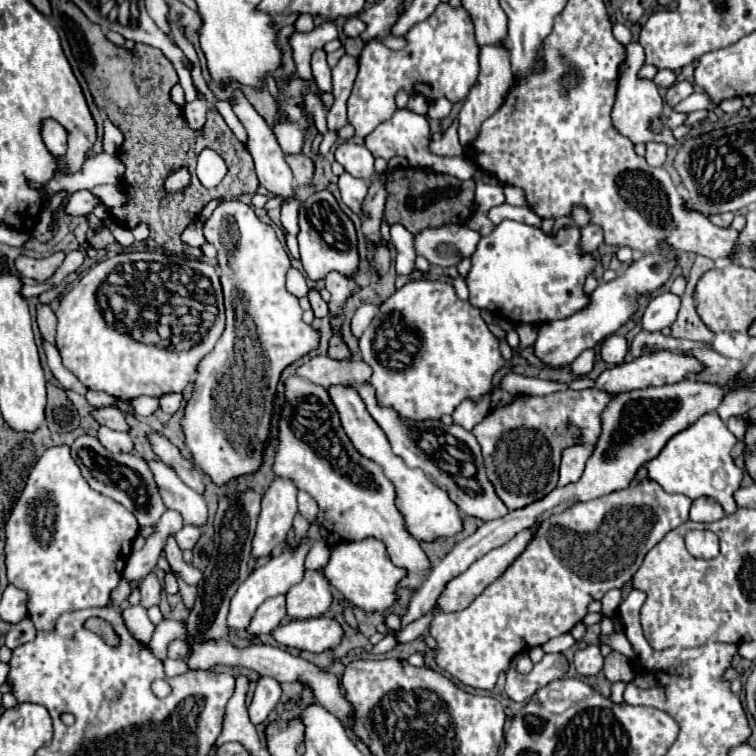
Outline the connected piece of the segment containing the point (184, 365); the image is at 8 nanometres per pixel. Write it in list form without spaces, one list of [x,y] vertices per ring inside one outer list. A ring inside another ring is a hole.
[[[164,252],[164,256],[160,256],[160,264],[156,264],[156,268],[164,268],[164,292],[180,284],[180,324],[170,330],[180,332],[180,336],[168,336],[164,348],[156,348],[156,344],[140,344],[138,340],[132,340],[132,336],[116,332],[116,328],[108,328],[108,324],[104,324],[104,316],[100,316],[100,304],[96,304],[96,288],[100,288],[100,284],[104,284],[104,280],[128,258],[136,256],[120,254],[98,262],[68,294],[62,296],[56,312],[56,348],[62,354],[64,366],[90,390],[102,390],[114,398],[126,400],[134,400],[144,394],[160,398],[170,392],[182,392],[194,380],[198,362],[212,352],[224,330],[224,300],[216,268],[196,258],[184,260],[184,256],[178,254]],[[188,316],[194,320],[192,326],[186,324]]]

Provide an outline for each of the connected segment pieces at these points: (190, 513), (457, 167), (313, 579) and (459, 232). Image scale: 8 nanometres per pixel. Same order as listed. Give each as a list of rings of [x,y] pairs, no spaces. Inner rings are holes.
[[[148,460],[150,472],[154,474],[158,492],[166,504],[166,508],[178,510],[184,518],[184,524],[194,524],[194,526],[204,526],[208,520],[208,506],[204,498],[194,492],[190,486],[186,486],[176,472],[166,466],[160,460]]]
[[[400,108],[394,112],[392,118],[386,120],[386,124],[380,124],[372,134],[366,136],[366,148],[372,152],[374,158],[384,158],[390,160],[394,156],[404,156],[410,160],[414,168],[442,174],[450,174],[458,180],[470,180],[474,176],[474,166],[470,160],[458,157],[440,158],[428,152],[428,142],[430,142],[430,126],[428,118],[422,114],[412,112],[410,108]]]
[[[306,570],[304,580],[286,592],[286,612],[294,620],[322,616],[330,608],[330,602],[332,594],[328,590],[328,580],[316,570]]]
[[[446,224],[440,228],[426,228],[414,236],[414,248],[418,256],[424,256],[430,264],[438,266],[454,266],[460,262],[462,256],[472,256],[476,250],[476,244],[480,240],[480,234],[466,224]]]

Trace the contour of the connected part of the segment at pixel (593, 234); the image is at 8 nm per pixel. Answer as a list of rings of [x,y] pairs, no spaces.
[[[588,224],[584,228],[580,228],[582,232],[582,250],[584,252],[594,252],[602,242],[604,242],[604,232],[600,232],[600,228],[596,228],[596,224]]]

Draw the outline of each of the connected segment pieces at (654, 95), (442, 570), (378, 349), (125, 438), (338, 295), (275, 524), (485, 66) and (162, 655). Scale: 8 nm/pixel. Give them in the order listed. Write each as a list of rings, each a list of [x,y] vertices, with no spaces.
[[[632,42],[626,46],[626,70],[620,74],[618,80],[618,94],[616,94],[616,102],[612,108],[612,126],[626,138],[630,138],[634,144],[642,142],[662,142],[668,148],[676,146],[678,140],[672,136],[672,128],[664,126],[660,130],[652,130],[652,122],[662,118],[662,108],[664,108],[664,100],[656,88],[656,84],[652,80],[642,80],[638,76],[640,68],[644,66],[644,50],[638,42]]]
[[[682,380],[678,384],[668,384],[668,386],[660,386],[660,388],[646,388],[646,390],[632,390],[632,392],[618,394],[602,414],[602,436],[594,448],[594,454],[586,462],[586,470],[584,470],[582,478],[574,484],[554,488],[548,496],[544,496],[516,512],[510,510],[500,520],[484,522],[472,536],[458,542],[440,562],[434,564],[432,572],[428,574],[428,578],[424,580],[420,590],[408,602],[408,610],[402,616],[402,628],[406,628],[408,624],[412,624],[414,620],[418,620],[420,616],[424,616],[426,612],[432,610],[438,594],[442,592],[442,588],[448,580],[452,580],[458,574],[462,574],[464,570],[468,570],[480,556],[484,556],[492,548],[498,548],[500,544],[508,542],[512,536],[516,536],[516,532],[530,528],[532,524],[536,524],[536,520],[542,522],[542,520],[574,506],[576,502],[586,502],[586,500],[610,494],[614,490],[626,488],[630,484],[630,480],[636,476],[640,466],[644,466],[648,460],[658,456],[660,450],[664,448],[664,444],[674,434],[678,434],[680,430],[694,424],[702,414],[714,412],[728,392],[734,392],[734,388],[720,388],[720,384],[700,384],[698,380]]]
[[[414,280],[388,296],[378,306],[378,314],[360,338],[360,354],[372,368],[368,384],[376,390],[376,400],[392,408],[400,418],[416,422],[440,420],[444,414],[452,414],[462,400],[482,400],[492,392],[494,374],[506,366],[498,348],[498,338],[488,330],[480,308],[460,300],[452,284],[438,280]]]
[[[106,426],[98,428],[98,440],[110,452],[130,452],[132,450],[132,440],[126,432],[116,432]]]
[[[328,272],[328,276],[324,278],[324,282],[326,282],[326,290],[332,294],[332,300],[328,304],[330,312],[336,316],[332,320],[332,326],[334,326],[334,330],[338,330],[338,326],[340,326],[340,306],[350,296],[348,278],[340,276],[340,272]]]
[[[276,478],[262,498],[260,520],[252,538],[250,558],[268,558],[272,550],[286,540],[292,528],[292,518],[296,510],[296,486],[292,480]]]
[[[488,44],[480,48],[480,74],[478,74],[478,82],[472,86],[468,98],[462,104],[460,110],[460,144],[464,146],[464,152],[468,152],[468,146],[474,142],[474,138],[478,136],[480,124],[490,118],[502,104],[504,94],[510,90],[514,82],[512,76],[512,66],[508,64],[508,46],[506,44]]]
[[[160,620],[147,647],[158,660],[166,660],[168,644],[172,640],[188,640],[188,626],[180,620]]]

